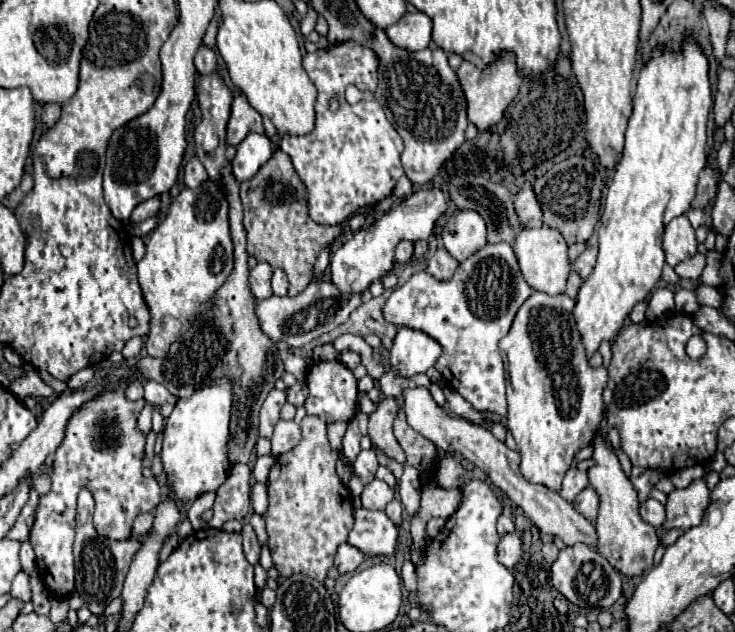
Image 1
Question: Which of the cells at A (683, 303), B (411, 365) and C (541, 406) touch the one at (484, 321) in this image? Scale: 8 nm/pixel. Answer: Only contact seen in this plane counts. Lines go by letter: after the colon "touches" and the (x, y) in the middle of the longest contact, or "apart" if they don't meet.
A: apart
B: touches (429, 338)
C: touches (511, 325)

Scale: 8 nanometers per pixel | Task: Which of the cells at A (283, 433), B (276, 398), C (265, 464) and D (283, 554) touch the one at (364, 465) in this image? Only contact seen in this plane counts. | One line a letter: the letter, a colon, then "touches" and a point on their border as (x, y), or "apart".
A: apart
B: apart
C: apart
D: touches (348, 490)

